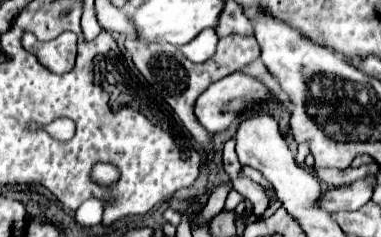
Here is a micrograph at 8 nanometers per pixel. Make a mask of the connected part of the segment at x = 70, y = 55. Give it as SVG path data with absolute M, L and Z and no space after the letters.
M24 31L22 45L32 55L40 57L42 65L46 69L52 69L54 73L68 73L74 67L76 61L76 35L64 33L54 41L40 43L30 31Z

